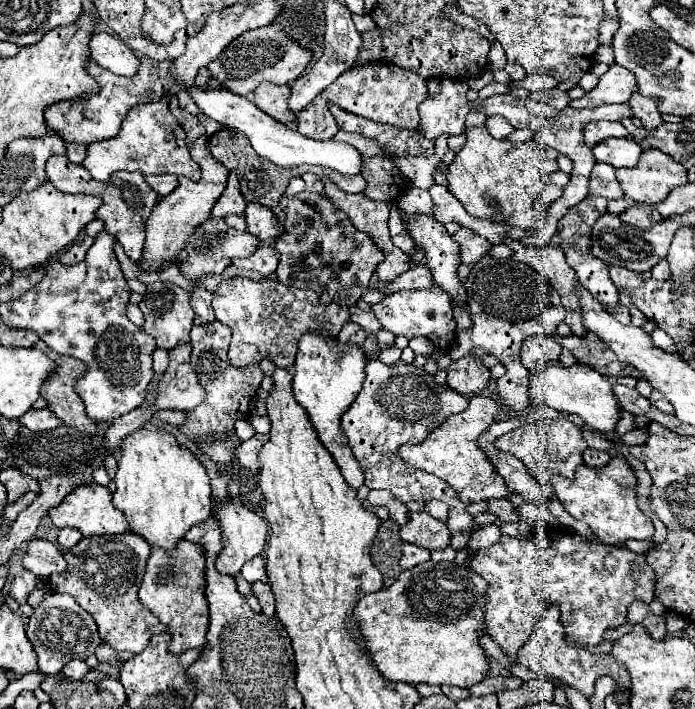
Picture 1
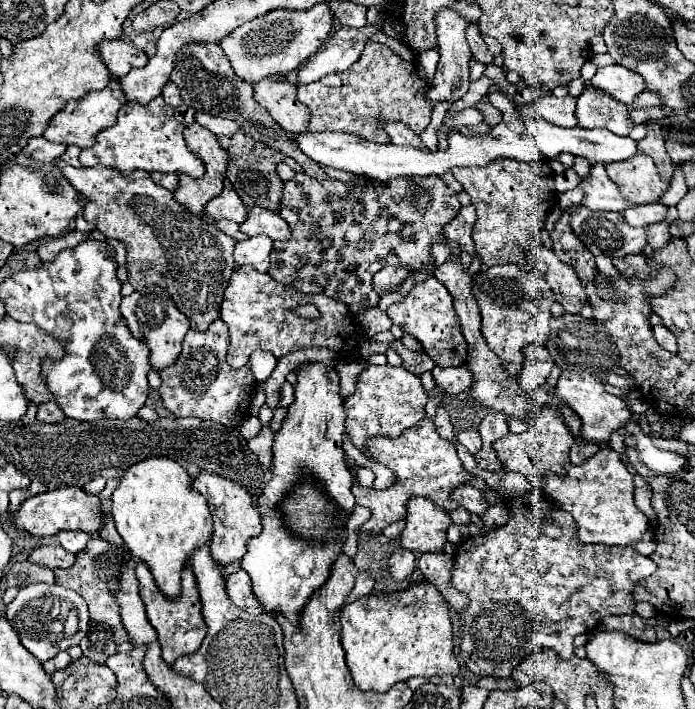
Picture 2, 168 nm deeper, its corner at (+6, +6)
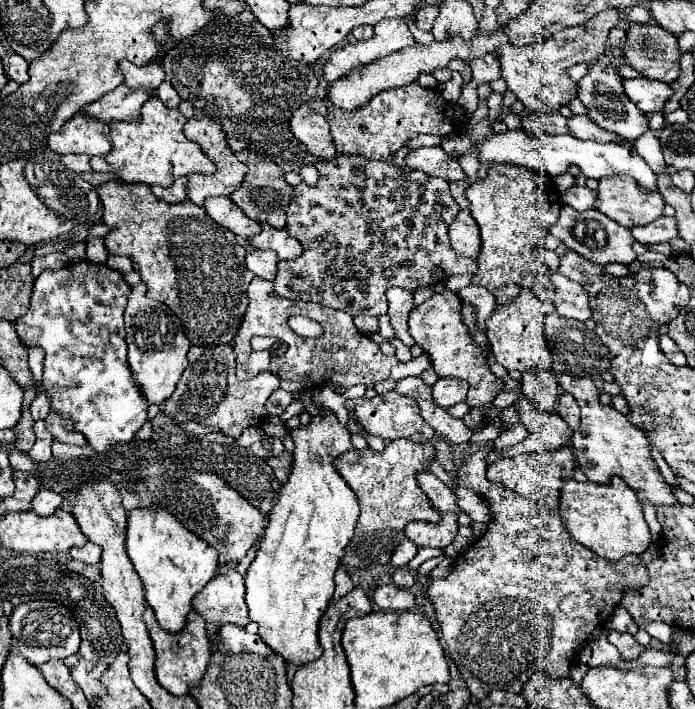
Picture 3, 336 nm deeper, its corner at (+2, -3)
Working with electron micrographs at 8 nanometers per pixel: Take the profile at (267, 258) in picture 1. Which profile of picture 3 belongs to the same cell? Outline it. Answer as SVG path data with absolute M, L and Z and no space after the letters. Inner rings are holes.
M252 250L246 254L246 268L264 280L274 280L278 256L272 250Z

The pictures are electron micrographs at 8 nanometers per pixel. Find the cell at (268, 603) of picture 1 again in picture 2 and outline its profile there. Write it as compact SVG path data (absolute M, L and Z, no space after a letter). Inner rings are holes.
M238 569L236 573L232 575L226 575L224 577L224 583L226 583L226 591L228 591L228 597L232 599L232 603L236 603L238 607L256 607L260 605L252 593L252 585L250 585L250 579L248 579L248 573L244 569Z

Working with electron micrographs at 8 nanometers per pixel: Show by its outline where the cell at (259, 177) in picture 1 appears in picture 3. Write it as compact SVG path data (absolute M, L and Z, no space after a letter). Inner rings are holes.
M250 150L238 152L236 156L248 166L248 174L244 176L242 186L230 194L230 198L238 204L238 208L244 210L244 214L248 218L252 218L256 222L268 222L274 228L284 228L286 226L286 210L288 210L290 196L294 190L284 180L284 172L270 158L262 158L260 154L250 154Z

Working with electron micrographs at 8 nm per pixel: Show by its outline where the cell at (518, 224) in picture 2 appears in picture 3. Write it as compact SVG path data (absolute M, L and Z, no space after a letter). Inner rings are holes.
M524 166L490 168L484 180L470 184L466 198L470 200L470 212L480 226L482 250L478 256L478 272L474 282L488 288L498 304L510 302L522 286L536 292L540 300L554 300L554 286L550 270L544 264L544 236L548 228L558 220L562 198L556 184L522 184L538 182L538 172Z

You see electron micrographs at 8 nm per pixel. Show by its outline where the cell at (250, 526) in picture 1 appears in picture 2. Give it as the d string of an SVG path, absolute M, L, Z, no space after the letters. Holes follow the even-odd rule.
M200 471L192 479L192 489L198 491L206 501L208 509L214 519L214 535L210 541L210 555L218 565L228 565L232 561L238 561L246 555L246 543L250 537L258 535L262 531L260 523L260 513L254 505L254 497L250 491L226 477L214 475L210 471Z

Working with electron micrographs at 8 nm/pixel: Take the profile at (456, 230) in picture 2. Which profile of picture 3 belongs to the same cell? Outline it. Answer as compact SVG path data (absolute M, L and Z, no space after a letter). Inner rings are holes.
M460 210L456 222L448 230L448 236L450 236L450 246L458 254L478 258L480 248L482 248L482 240L478 234L478 224L468 210Z

